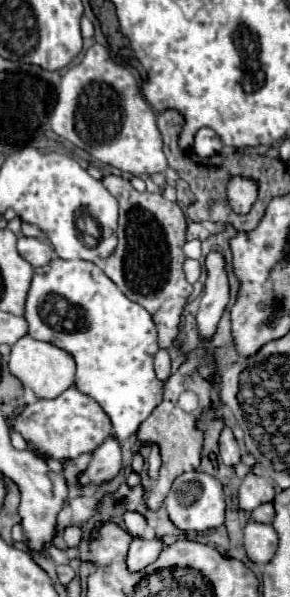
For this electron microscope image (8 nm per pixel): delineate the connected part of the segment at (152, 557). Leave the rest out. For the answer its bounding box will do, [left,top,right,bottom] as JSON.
[127,540,163,572]

